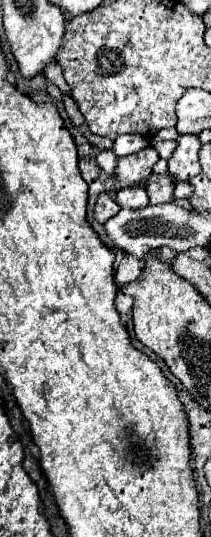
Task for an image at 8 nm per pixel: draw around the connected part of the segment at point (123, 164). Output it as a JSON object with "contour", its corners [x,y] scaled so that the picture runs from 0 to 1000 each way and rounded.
{"contour":[[[692,274],[654,285],[559,292],[559,307],[531,326],[540,356],[588,352],[588,348],[635,348],[635,345],[664,345],[673,337],[692,337],[692,330],[711,330],[711,322],[720,322],[720,307],[739,300],[749,300],[749,285],[730,274]]]}

